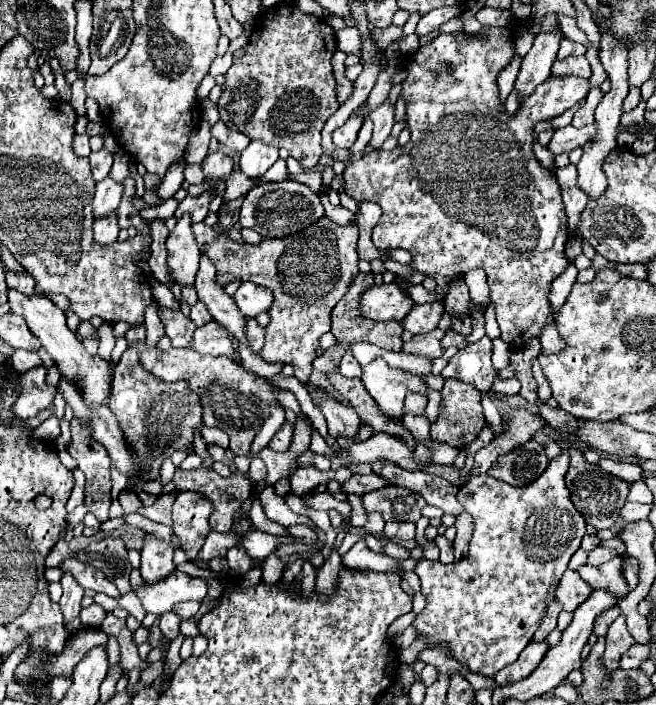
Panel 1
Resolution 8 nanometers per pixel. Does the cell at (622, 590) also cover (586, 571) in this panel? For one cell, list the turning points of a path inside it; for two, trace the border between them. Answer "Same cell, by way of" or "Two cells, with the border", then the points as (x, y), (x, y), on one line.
Same cell, by way of (605, 580)

